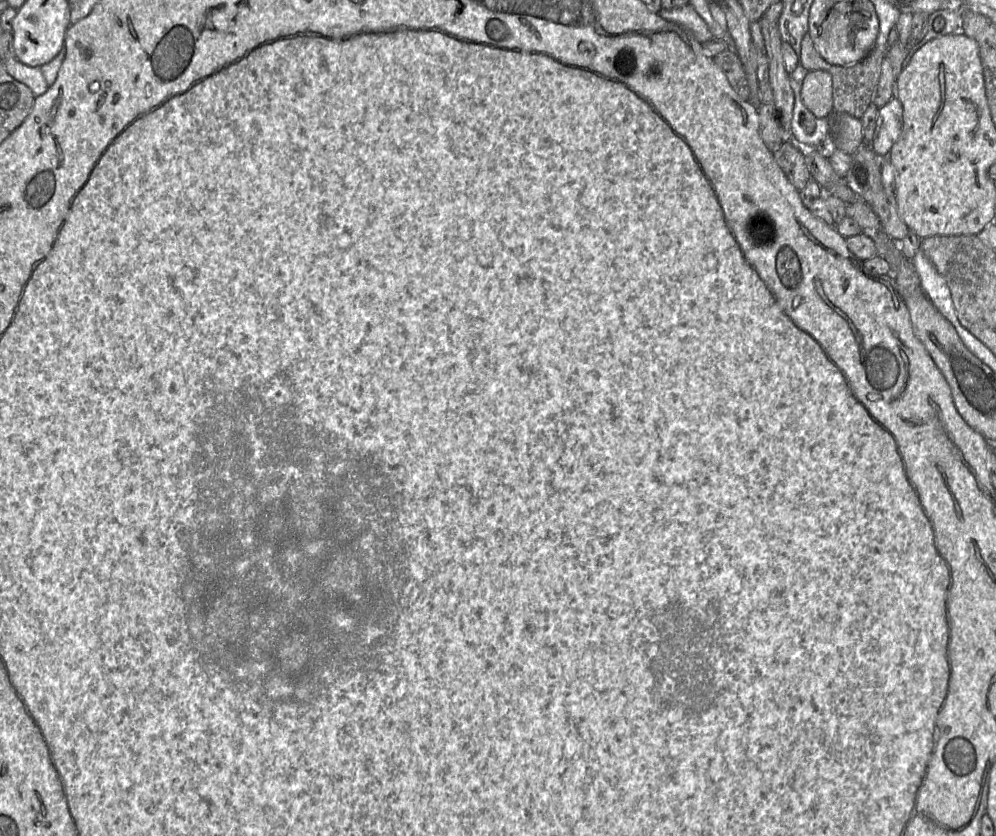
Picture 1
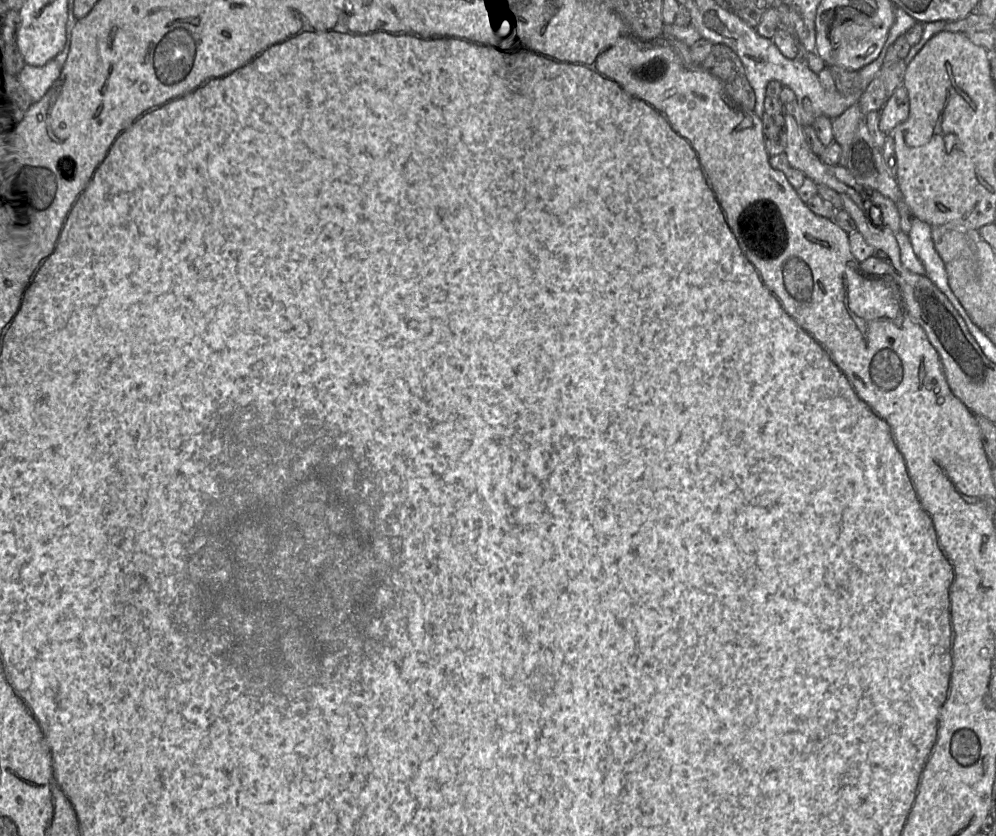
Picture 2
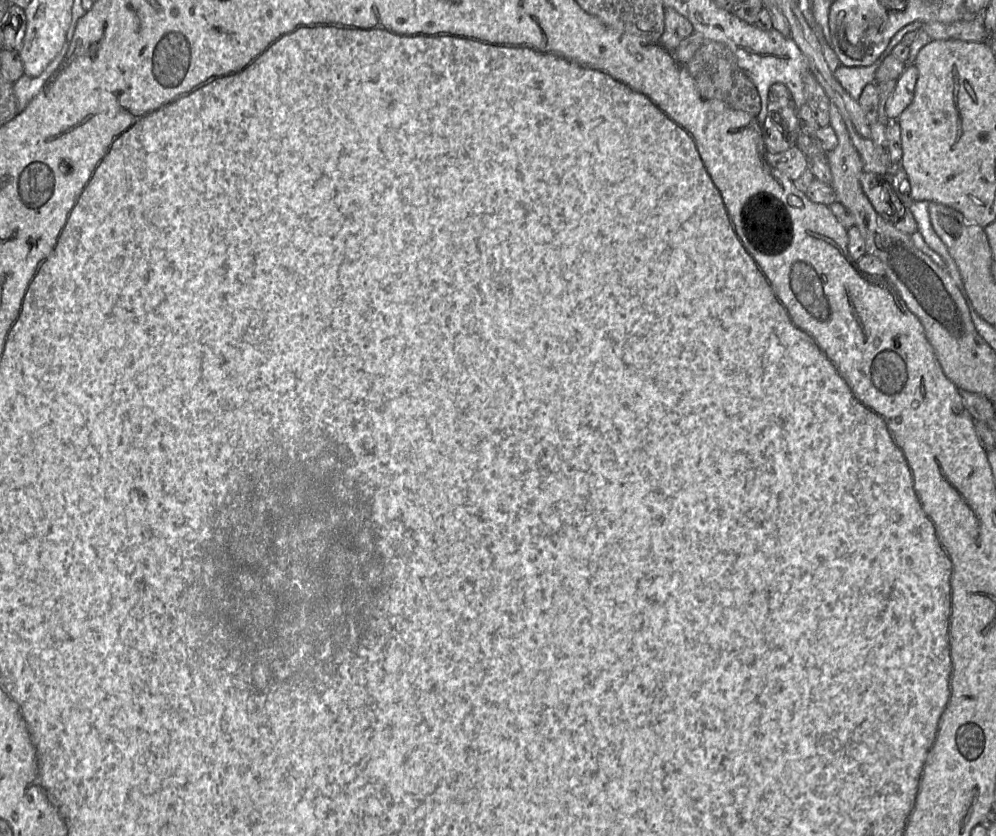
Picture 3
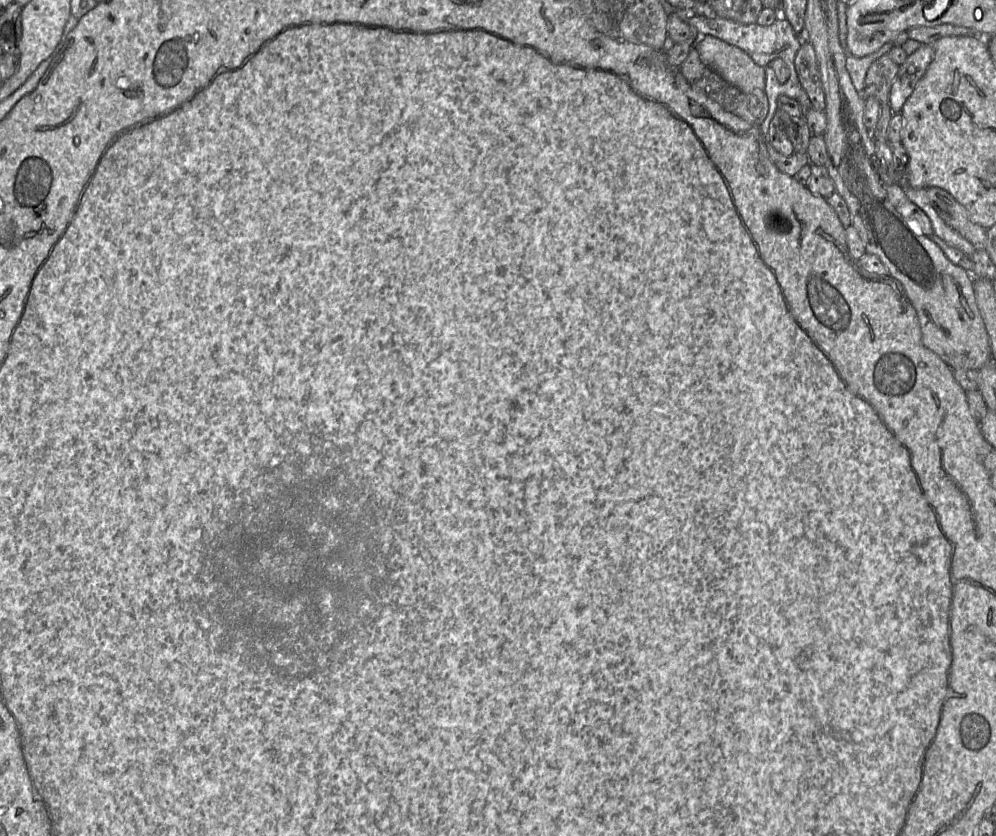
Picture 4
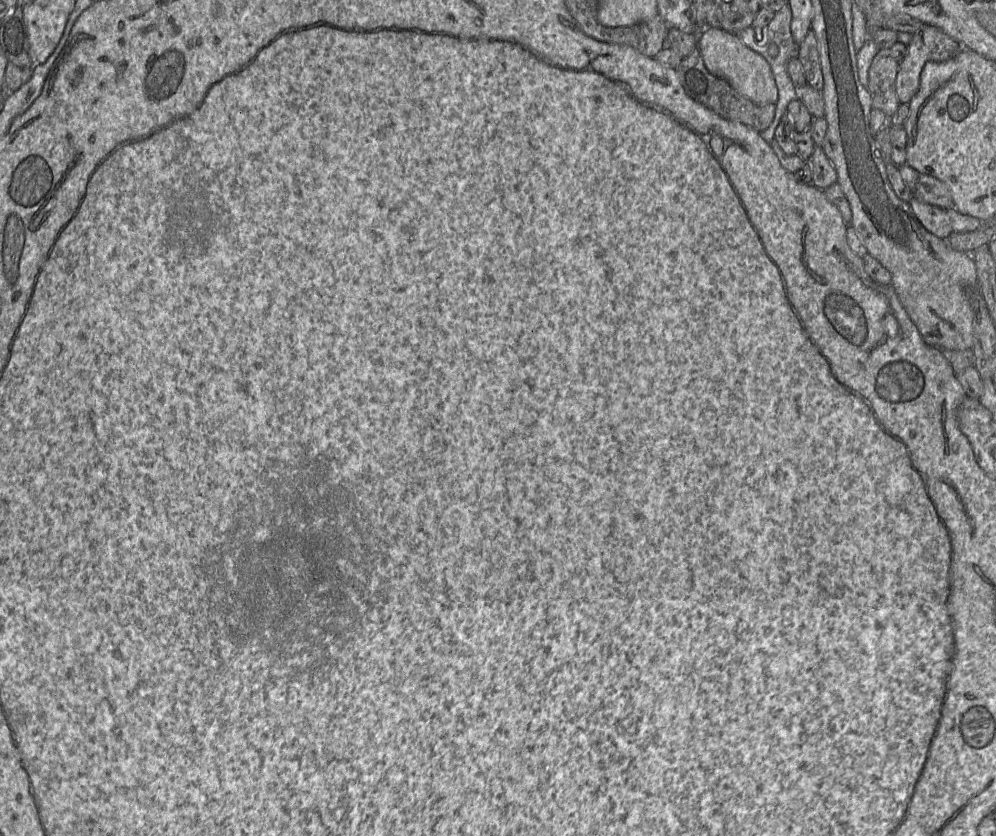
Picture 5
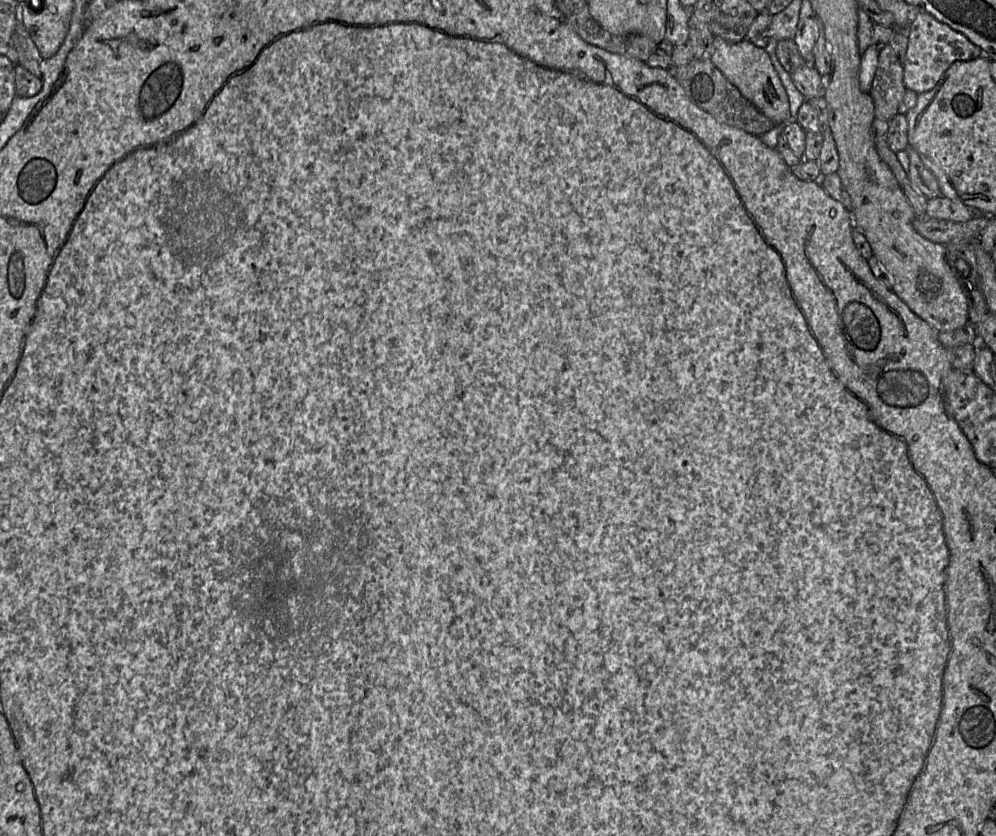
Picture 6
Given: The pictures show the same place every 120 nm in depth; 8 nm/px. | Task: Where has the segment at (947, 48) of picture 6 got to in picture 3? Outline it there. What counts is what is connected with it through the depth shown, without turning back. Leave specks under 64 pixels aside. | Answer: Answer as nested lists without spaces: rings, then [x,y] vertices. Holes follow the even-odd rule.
[[[913,63],[907,64],[886,104],[886,115],[889,121],[896,121],[911,104],[918,75],[916,66]]]

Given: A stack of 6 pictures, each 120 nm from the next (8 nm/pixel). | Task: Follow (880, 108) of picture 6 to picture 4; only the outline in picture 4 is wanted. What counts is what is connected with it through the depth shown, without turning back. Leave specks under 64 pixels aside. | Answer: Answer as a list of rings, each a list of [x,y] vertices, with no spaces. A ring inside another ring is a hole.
[[[888,55],[880,57],[872,63],[867,72],[865,90],[862,95],[865,97],[873,97],[880,104],[889,103],[891,87],[899,69],[900,66]]]

